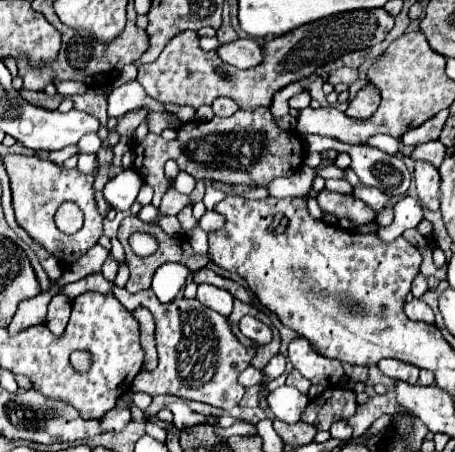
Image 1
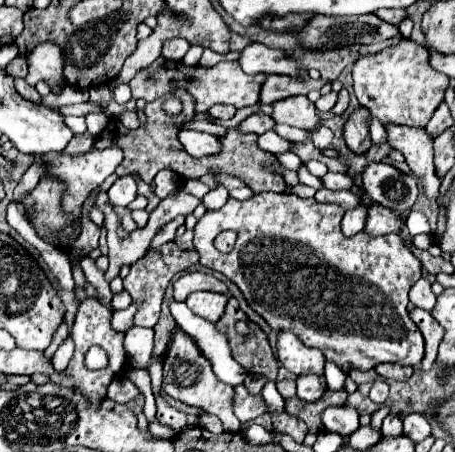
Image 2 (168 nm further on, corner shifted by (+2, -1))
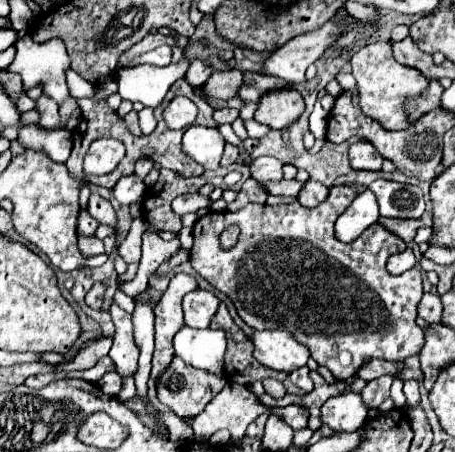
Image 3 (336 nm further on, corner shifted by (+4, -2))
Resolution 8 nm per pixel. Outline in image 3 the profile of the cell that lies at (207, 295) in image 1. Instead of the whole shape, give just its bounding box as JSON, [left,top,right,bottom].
[183,291,219,329]

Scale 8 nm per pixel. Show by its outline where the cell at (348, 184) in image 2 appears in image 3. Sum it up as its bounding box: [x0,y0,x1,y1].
[263,181,305,195]

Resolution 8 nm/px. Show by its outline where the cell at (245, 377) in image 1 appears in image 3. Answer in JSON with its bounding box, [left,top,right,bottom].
[175,327,225,375]

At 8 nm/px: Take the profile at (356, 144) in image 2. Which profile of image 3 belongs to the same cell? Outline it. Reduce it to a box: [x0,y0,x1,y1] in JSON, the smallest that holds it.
[349,141,383,169]

